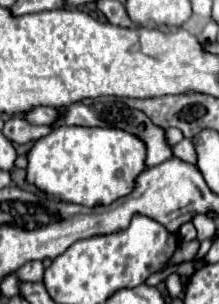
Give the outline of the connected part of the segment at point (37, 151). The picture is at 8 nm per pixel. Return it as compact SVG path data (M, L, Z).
M59 126L27 152L27 182L49 196L83 206L111 204L133 190L135 178L145 170L145 144L119 128Z

